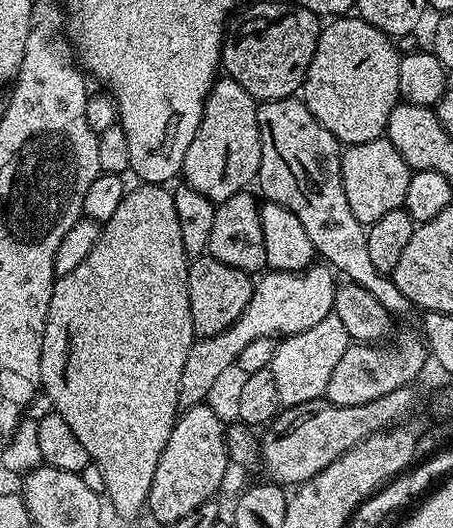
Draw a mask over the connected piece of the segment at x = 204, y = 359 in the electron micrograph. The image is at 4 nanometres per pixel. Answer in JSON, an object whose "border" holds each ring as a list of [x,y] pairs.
{"border":[[[315,263],[300,273],[276,273],[266,271],[254,281],[252,299],[248,299],[248,307],[224,331],[211,337],[199,336],[194,342],[192,351],[188,351],[188,360],[184,363],[184,375],[180,375],[179,406],[190,409],[193,405],[203,404],[206,397],[218,385],[218,380],[229,369],[235,368],[240,351],[252,343],[252,339],[261,337],[291,337],[293,333],[308,331],[308,327],[316,327],[320,319],[324,319],[334,311],[334,291],[336,288],[335,270],[325,263]]]}

